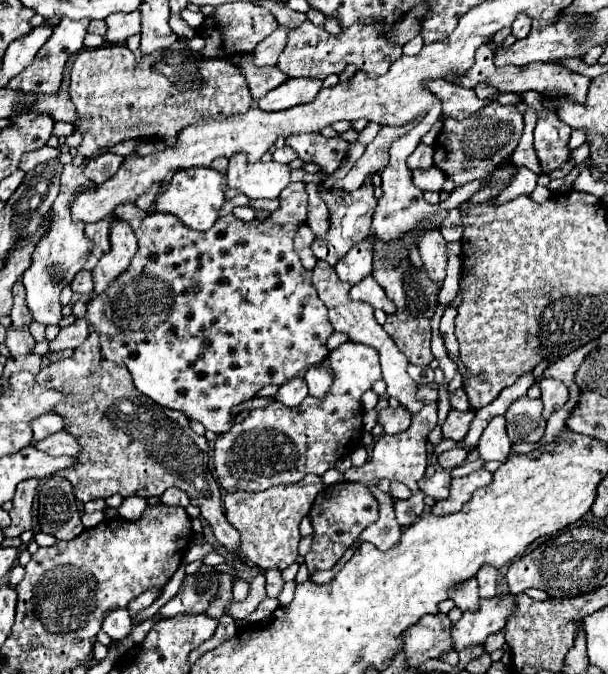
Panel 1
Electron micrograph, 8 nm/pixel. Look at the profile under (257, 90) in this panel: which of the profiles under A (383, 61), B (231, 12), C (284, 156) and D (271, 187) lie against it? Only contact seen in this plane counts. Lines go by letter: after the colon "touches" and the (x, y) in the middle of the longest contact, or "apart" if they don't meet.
A: touches (282, 70)
B: touches (240, 52)
C: apart
D: apart

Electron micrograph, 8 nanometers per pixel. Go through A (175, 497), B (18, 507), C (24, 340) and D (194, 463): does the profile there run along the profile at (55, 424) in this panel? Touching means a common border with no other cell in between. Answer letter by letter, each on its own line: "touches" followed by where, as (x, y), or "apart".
A: apart
B: apart
C: apart
D: touches (61, 418)

